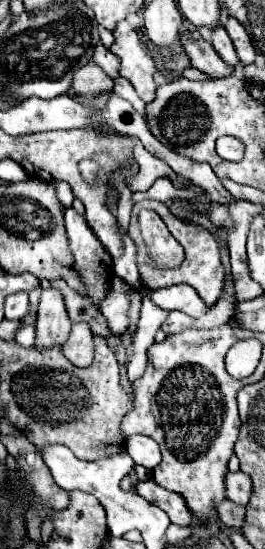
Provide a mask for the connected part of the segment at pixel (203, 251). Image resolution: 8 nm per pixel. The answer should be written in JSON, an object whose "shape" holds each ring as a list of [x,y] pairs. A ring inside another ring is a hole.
{"shape":[[[143,201],[143,203],[137,203],[137,205],[133,207],[131,233],[129,233],[129,237],[131,237],[131,239],[135,241],[135,245],[137,245],[139,273],[141,273],[141,279],[143,279],[143,283],[145,283],[147,287],[169,287],[169,285],[173,285],[173,283],[187,283],[187,285],[191,285],[191,287],[199,293],[199,297],[201,297],[209,307],[215,305],[215,301],[219,299],[221,289],[223,289],[225,269],[223,269],[223,265],[221,265],[219,245],[217,245],[215,237],[213,237],[207,229],[203,229],[203,227],[199,227],[199,225],[193,225],[193,223],[185,223],[185,221],[173,217],[171,211],[169,211],[169,207],[167,207],[165,203],[161,203],[161,201]],[[141,209],[151,209],[151,211],[155,211],[155,213],[165,221],[169,233],[171,233],[171,235],[179,241],[179,245],[183,247],[183,251],[185,251],[185,261],[181,263],[179,269],[161,269],[161,267],[153,267],[153,265],[149,263],[149,255],[147,255],[147,251],[143,249],[143,237],[141,237],[139,223],[137,223],[137,217],[139,217],[139,211],[141,211]]]}

